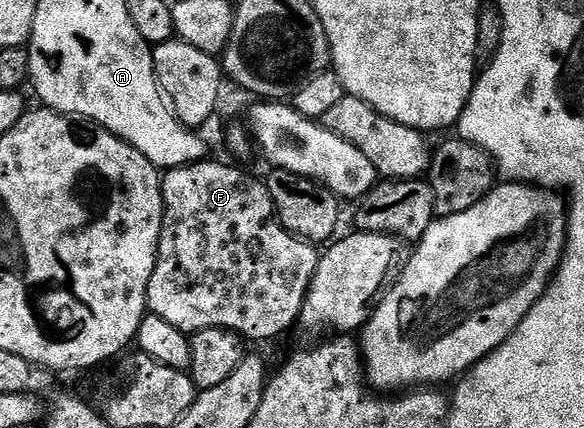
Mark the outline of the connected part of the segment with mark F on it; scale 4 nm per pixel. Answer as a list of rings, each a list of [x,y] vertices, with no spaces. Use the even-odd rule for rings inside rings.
[[[205,158],[199,164],[187,164],[184,168],[170,168],[163,173],[160,181],[162,186],[162,198],[164,199],[164,221],[162,222],[162,234],[160,245],[156,255],[154,274],[150,278],[150,290],[148,291],[148,312],[158,318],[166,318],[170,326],[186,333],[194,333],[198,330],[210,330],[211,328],[228,328],[231,332],[237,332],[245,341],[272,340],[280,336],[291,324],[295,325],[300,318],[300,311],[304,305],[304,299],[308,293],[310,282],[316,273],[316,267],[320,261],[321,253],[317,245],[309,244],[306,240],[300,240],[293,232],[287,232],[276,217],[276,207],[270,198],[270,190],[263,179],[251,176],[240,168],[231,168],[228,164],[219,164],[216,160]]]

